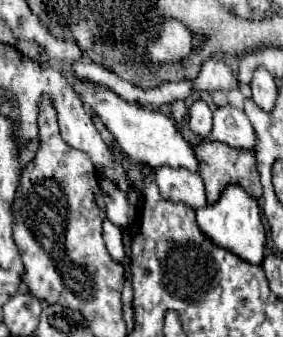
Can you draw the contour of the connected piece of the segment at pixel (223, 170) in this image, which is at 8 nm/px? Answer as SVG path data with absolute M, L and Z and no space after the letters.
M201 140L199 144L193 146L195 150L195 156L199 160L199 174L205 182L205 192L207 192L207 202L213 204L217 202L219 194L223 192L223 188L227 184L239 184L243 186L251 196L255 198L261 198L263 190L261 190L261 182L259 182L259 176L257 176L257 164L255 164L255 156L253 152L241 152L241 150L235 150L235 148L229 148L227 144L221 144L221 142L205 142Z

